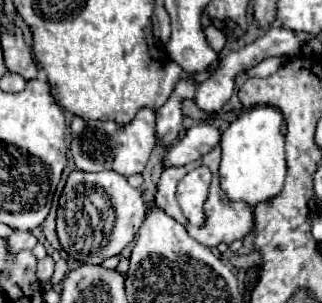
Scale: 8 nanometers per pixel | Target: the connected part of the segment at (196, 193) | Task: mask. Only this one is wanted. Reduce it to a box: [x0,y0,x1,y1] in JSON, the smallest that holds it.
[177,167,211,227]

